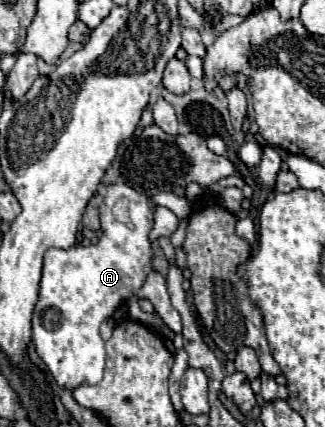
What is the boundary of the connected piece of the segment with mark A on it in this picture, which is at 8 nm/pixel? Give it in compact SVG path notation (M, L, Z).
M114 183L106 187L104 203L100 205L100 223L102 237L94 245L74 245L70 249L48 249L44 255L44 269L40 281L40 297L32 317L32 341L36 345L36 353L50 369L54 381L68 391L74 391L80 385L96 385L102 381L104 373L104 341L98 333L102 321L112 317L116 307L130 299L146 281L146 277L154 271L152 259L152 243L150 231L154 225L152 209L148 205L148 197L134 191L124 183Z

